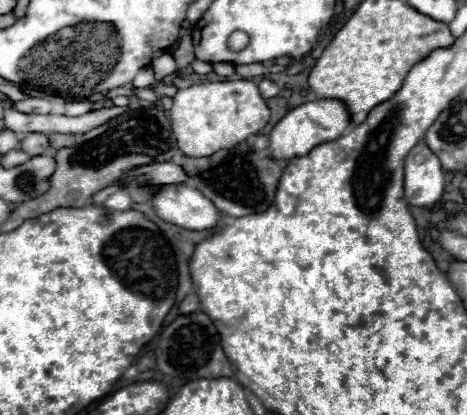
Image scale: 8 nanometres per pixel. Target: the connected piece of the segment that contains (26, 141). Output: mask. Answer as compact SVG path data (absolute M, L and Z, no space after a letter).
M26 134L20 142L20 148L24 152L28 152L30 156L52 152L52 146L50 146L50 140L46 134Z

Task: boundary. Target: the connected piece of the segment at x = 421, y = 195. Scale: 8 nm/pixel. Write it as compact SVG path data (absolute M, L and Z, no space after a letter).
M418 142L404 164L404 196L410 206L428 208L434 206L444 192L444 172L438 156Z

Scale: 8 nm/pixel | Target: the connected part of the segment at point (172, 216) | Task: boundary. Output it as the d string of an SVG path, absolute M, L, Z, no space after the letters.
M188 184L164 186L154 196L154 210L162 220L186 230L212 230L220 222L216 206Z

